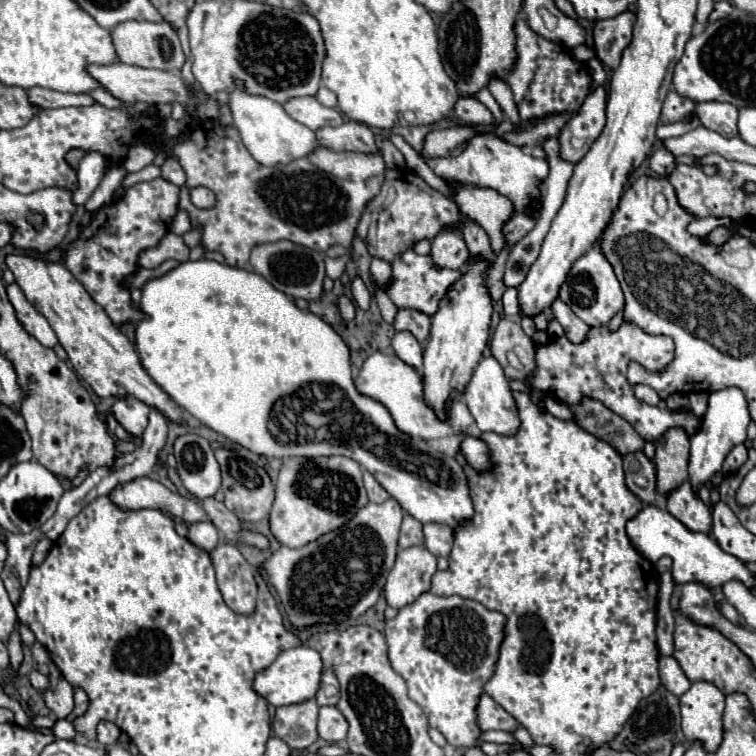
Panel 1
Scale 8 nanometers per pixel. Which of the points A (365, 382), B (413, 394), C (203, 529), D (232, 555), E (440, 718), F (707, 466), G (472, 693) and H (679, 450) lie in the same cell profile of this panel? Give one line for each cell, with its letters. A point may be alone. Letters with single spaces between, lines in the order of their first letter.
A B
C
D
E G
F
H

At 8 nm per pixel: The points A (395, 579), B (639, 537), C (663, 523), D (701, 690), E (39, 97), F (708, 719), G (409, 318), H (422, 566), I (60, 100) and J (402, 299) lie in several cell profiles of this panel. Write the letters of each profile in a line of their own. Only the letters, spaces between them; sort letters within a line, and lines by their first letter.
A H
B C
D F
E I
G
J

